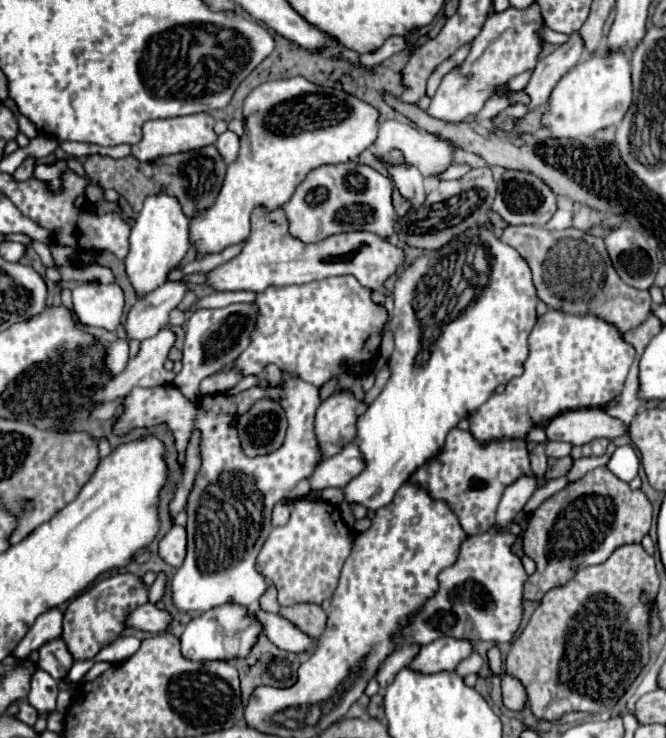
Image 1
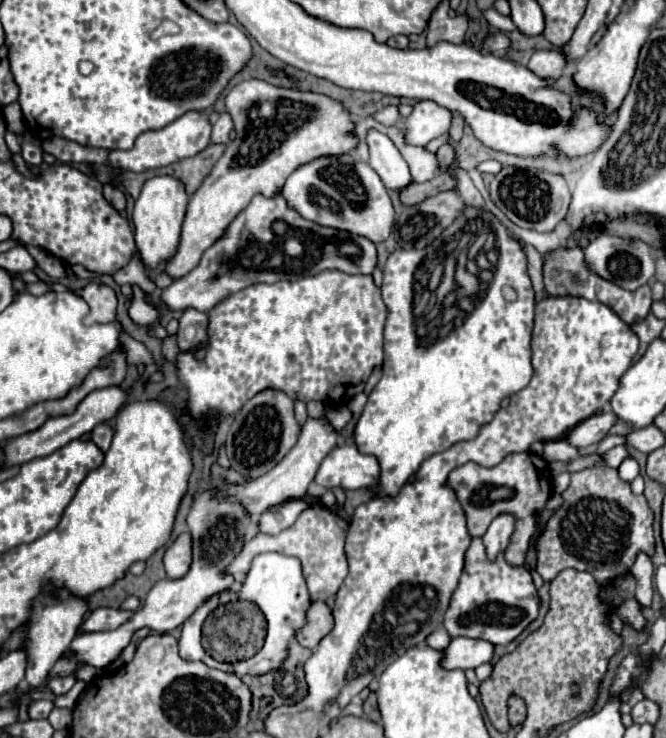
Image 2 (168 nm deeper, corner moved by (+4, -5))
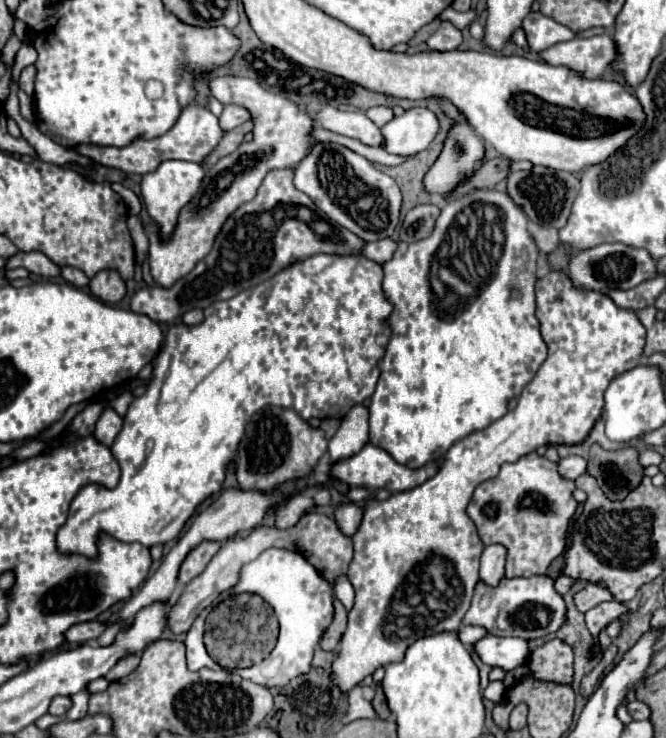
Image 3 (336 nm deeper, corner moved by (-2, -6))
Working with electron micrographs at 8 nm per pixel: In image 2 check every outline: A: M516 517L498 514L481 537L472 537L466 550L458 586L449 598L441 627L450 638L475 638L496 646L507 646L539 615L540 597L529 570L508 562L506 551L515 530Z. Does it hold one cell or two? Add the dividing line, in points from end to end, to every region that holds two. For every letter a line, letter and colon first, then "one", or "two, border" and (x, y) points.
A: two, border (481, 537), (484, 552), (490, 558), (494, 557), (502, 549), (505, 551)

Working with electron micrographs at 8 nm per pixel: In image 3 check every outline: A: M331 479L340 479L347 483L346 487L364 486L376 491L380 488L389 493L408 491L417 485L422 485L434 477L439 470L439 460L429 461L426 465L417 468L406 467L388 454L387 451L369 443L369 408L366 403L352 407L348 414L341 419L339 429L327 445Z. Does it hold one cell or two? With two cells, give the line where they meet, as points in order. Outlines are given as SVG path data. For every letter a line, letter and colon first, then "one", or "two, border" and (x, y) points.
A: two, border (368, 442), (355, 454), (331, 466)

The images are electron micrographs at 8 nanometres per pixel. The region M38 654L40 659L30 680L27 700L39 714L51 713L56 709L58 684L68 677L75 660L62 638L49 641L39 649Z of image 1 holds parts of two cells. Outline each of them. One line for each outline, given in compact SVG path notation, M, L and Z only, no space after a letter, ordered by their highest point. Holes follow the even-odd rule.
M62 638L49 641L39 649L37 668L44 669L53 679L60 682L68 677L68 671L72 668L73 657Z
M37 668L31 677L27 696L29 705L39 711L39 714L53 712L56 709L59 682L53 679L44 669Z

